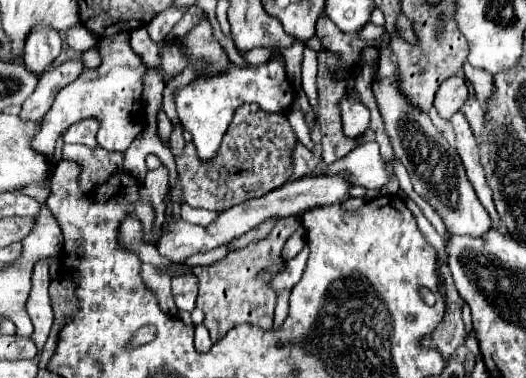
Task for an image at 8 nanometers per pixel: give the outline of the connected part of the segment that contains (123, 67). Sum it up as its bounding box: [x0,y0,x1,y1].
[32,31,146,155]

